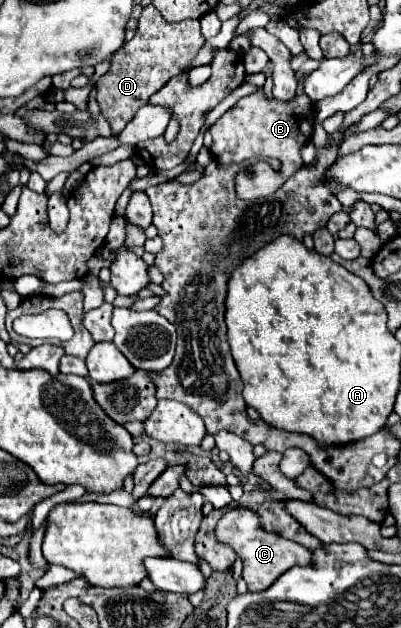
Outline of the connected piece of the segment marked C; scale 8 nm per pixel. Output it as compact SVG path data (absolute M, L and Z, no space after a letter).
M242 506L228 508L226 514L218 520L216 538L218 538L218 542L230 546L242 558L242 564L246 570L244 580L246 580L250 592L262 592L262 590L270 588L294 564L304 566L312 558L312 552L306 546L302 546L298 542L290 542L288 538L282 538L274 532L262 530L258 512L254 512L252 508L242 508Z

